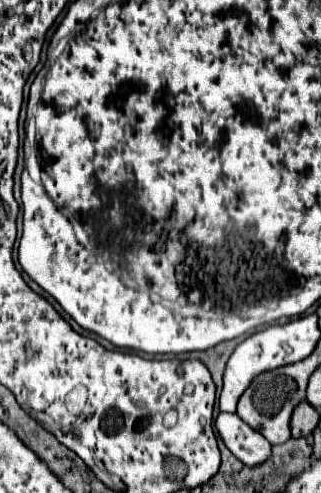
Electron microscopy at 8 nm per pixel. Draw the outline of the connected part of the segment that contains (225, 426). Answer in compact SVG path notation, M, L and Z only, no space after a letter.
M220 412L216 418L216 428L226 448L246 466L256 466L270 456L270 442L246 422L238 418L238 414Z

